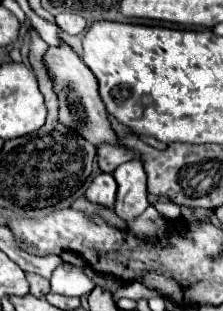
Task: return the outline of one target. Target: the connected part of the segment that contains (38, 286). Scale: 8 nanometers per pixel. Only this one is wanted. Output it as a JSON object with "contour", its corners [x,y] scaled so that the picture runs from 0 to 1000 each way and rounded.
{"contour":[[[117,878],[117,897],[126,897],[126,910],[135,910],[135,942],[143,942],[143,949],[206,949],[206,942],[215,942],[224,916],[215,916],[206,897],[170,891],[161,878]]]}

